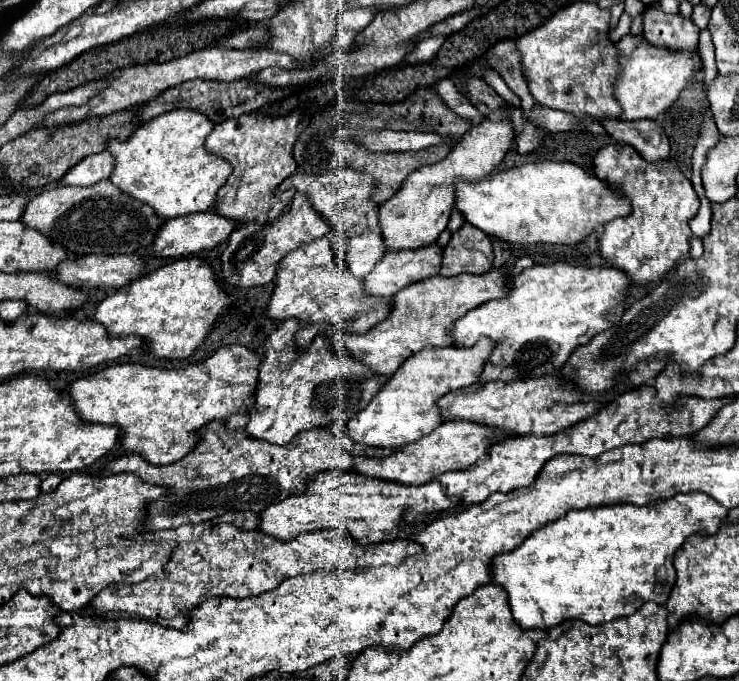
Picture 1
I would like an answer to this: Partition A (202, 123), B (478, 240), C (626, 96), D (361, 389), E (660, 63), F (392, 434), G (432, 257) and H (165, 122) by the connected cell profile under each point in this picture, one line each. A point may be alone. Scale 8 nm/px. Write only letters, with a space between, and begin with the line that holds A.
A H
B
C E
D
F
G

